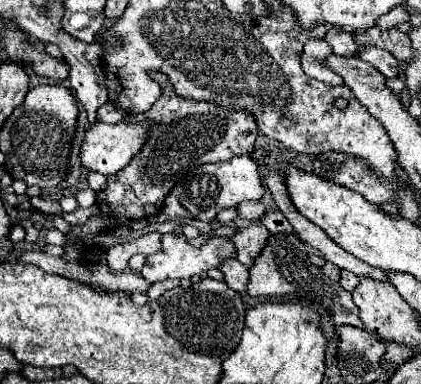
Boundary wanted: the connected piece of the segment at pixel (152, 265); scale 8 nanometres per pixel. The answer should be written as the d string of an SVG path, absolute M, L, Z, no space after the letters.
M166 233L162 237L162 251L156 255L148 255L146 265L142 267L140 273L148 283L166 281L166 279L190 279L194 275L206 273L208 269L216 269L228 257L234 257L234 247L228 237L214 237L198 249L198 247L192 247L190 243L186 243L184 237L176 237L174 233Z

